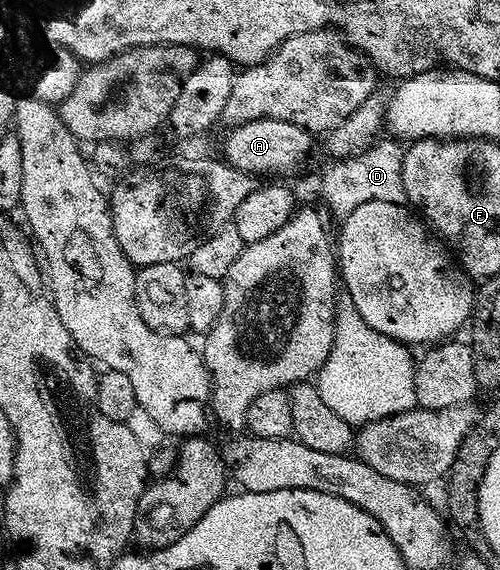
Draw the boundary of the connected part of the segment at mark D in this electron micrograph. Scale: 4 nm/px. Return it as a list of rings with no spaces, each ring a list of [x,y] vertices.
[[[391,139],[380,140],[370,148],[347,158],[338,158],[323,177],[321,193],[328,212],[337,219],[348,217],[362,203],[385,202],[404,206],[408,200],[402,178],[403,149]]]

